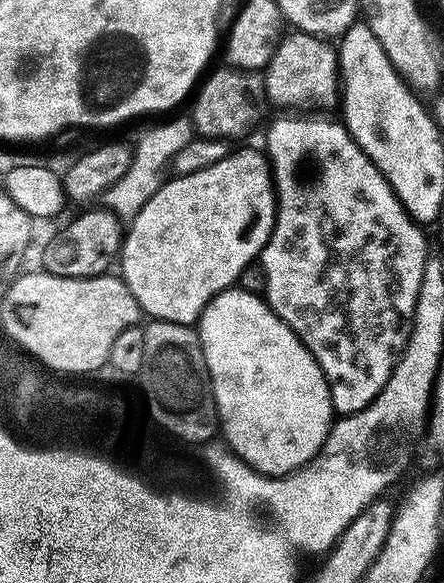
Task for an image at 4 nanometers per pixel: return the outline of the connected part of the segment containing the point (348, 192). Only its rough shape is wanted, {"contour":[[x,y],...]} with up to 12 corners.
{"contour":[[282,116],[264,301],[335,415],[388,384],[428,257],[341,121]]}

